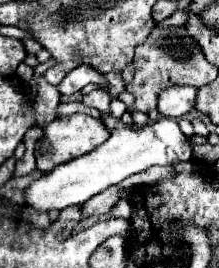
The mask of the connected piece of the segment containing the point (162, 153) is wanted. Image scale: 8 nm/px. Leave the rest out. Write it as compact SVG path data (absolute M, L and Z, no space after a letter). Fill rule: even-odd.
M159 119L141 129L139 127L119 127L111 133L111 137L103 145L99 145L91 153L81 155L63 165L57 165L51 173L45 173L41 179L33 181L25 191L25 201L27 205L39 211L51 211L51 209L61 211L69 205L83 205L93 195L153 165L181 163L181 161L189 161L191 157L193 157L191 145L187 137L181 133L177 121L173 119Z

